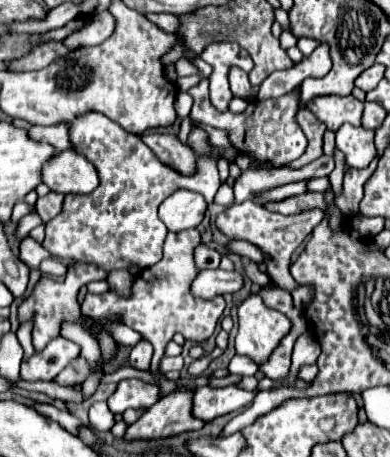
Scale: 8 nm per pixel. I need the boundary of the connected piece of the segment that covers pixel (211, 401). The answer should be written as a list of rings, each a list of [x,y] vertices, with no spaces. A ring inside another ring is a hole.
[[[229,385],[229,387],[199,387],[193,397],[193,415],[211,421],[219,415],[227,415],[247,407],[253,401],[253,393]]]

